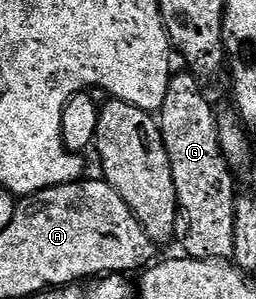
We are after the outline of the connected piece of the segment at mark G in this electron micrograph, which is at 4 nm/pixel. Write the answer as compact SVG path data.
M190 72L174 73L167 84L167 96L159 111L159 125L167 156L171 160L171 176L177 193L177 223L175 224L175 242L181 245L186 255L199 260L232 259L235 248L235 218L239 191L233 183L235 177L229 162L225 159L223 148L219 144L217 114L209 103L207 95L201 91L203 82Z

